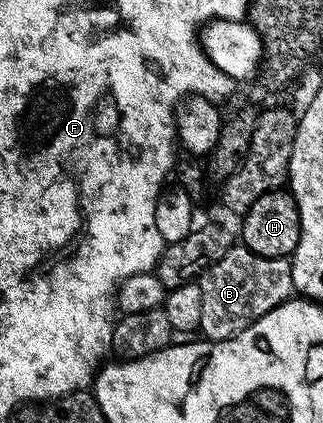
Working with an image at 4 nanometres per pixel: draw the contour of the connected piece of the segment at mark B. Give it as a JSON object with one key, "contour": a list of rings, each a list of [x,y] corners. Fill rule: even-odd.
{"contour":[[[242,244],[232,245],[221,260],[198,275],[197,281],[201,288],[201,324],[198,333],[212,342],[232,338],[234,334],[249,328],[249,324],[261,320],[265,312],[273,312],[273,308],[292,297],[295,289],[287,258],[257,256],[257,252]]]}

